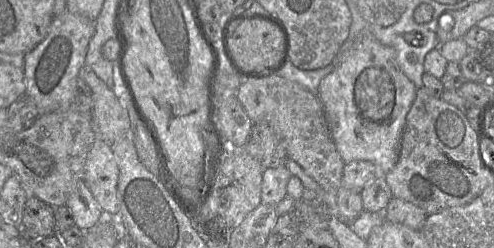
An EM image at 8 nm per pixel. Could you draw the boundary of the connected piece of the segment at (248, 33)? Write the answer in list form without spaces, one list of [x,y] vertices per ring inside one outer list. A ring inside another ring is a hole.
[[[262,19],[234,22],[229,28],[227,44],[236,63],[246,71],[279,67],[284,61],[283,31]]]

